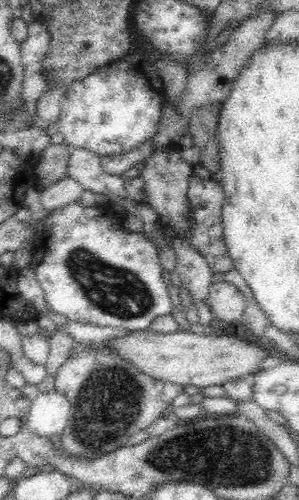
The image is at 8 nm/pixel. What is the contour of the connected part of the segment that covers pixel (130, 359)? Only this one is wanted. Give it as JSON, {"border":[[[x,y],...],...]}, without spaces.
{"border":[[[151,328],[131,331],[123,337],[99,342],[116,353],[139,371],[167,383],[200,388],[223,385],[227,380],[238,380],[261,372],[257,365],[271,355],[269,348],[261,342],[246,342],[234,335],[206,334],[177,331],[169,334],[155,332]]]}

